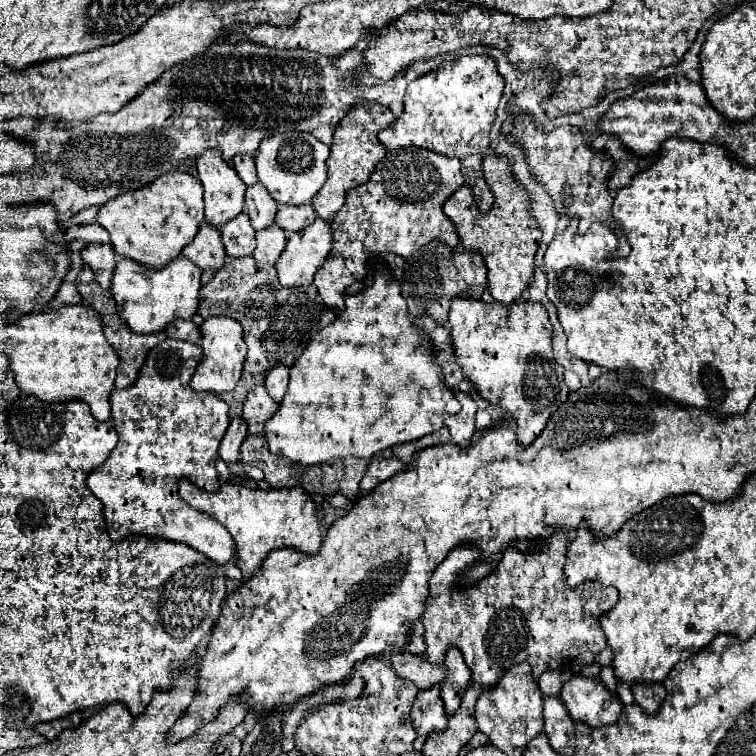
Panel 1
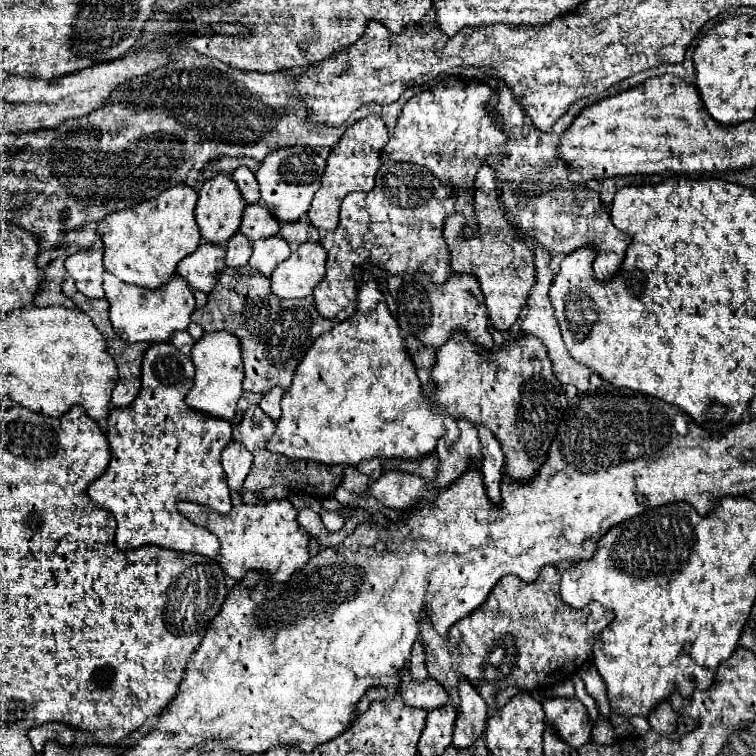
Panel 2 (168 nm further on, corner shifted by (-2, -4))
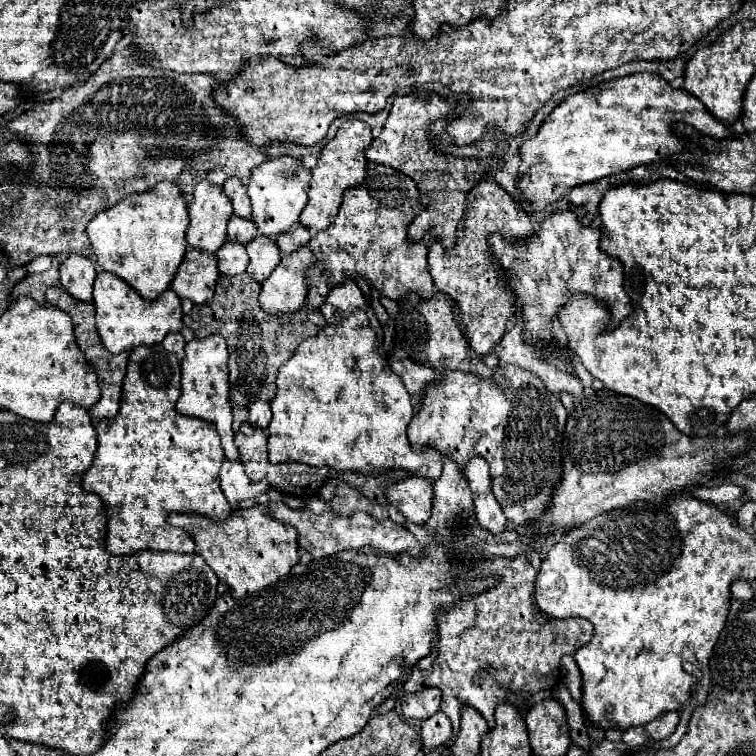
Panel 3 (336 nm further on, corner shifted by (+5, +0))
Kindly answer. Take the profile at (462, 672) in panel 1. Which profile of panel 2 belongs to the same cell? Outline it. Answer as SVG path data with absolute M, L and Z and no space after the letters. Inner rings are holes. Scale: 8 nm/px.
M460 679L458 693L460 693L460 709L452 745L456 749L468 749L468 745L472 745L486 727L488 707L466 679Z

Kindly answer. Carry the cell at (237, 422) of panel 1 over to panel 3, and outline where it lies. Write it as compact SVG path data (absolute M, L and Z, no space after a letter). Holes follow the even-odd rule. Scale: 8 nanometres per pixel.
M225 459L221 465L221 471L219 471L219 477L221 477L221 491L225 493L233 511L237 509L239 501L265 493L263 481L251 481L245 475L241 461Z

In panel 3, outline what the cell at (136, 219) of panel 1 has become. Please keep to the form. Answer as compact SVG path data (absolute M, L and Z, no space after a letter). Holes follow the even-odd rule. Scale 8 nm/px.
M161 181L151 191L127 197L111 209L97 213L87 225L87 235L95 259L105 271L127 281L141 297L157 299L169 289L177 267L185 257L187 223L187 203L181 189L171 181Z

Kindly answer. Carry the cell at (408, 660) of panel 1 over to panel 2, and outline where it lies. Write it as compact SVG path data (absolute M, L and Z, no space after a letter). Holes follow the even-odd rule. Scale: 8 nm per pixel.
M404 679L400 683L400 695L404 697L404 703L408 703L416 709L424 709L424 711L440 709L450 703L446 689L436 679L426 679L422 683Z

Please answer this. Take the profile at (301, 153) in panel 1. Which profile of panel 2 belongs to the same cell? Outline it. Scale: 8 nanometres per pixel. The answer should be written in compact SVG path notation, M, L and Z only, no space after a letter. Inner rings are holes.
M284 147L272 151L256 171L260 183L260 203L270 209L278 223L294 223L304 217L310 209L310 201L320 187L320 177L324 173L326 161L312 149Z

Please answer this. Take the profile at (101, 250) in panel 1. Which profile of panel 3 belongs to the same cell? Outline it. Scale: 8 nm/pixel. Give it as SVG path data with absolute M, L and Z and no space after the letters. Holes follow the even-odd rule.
M71 253L59 267L61 285L81 301L93 299L93 281L95 281L95 261L85 255Z

